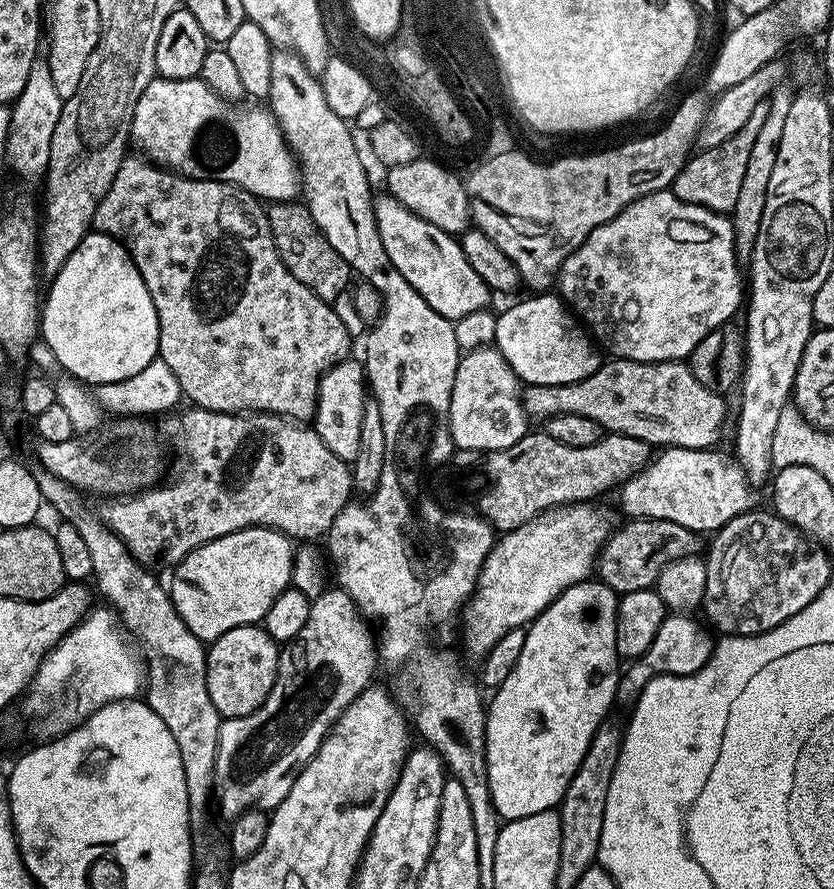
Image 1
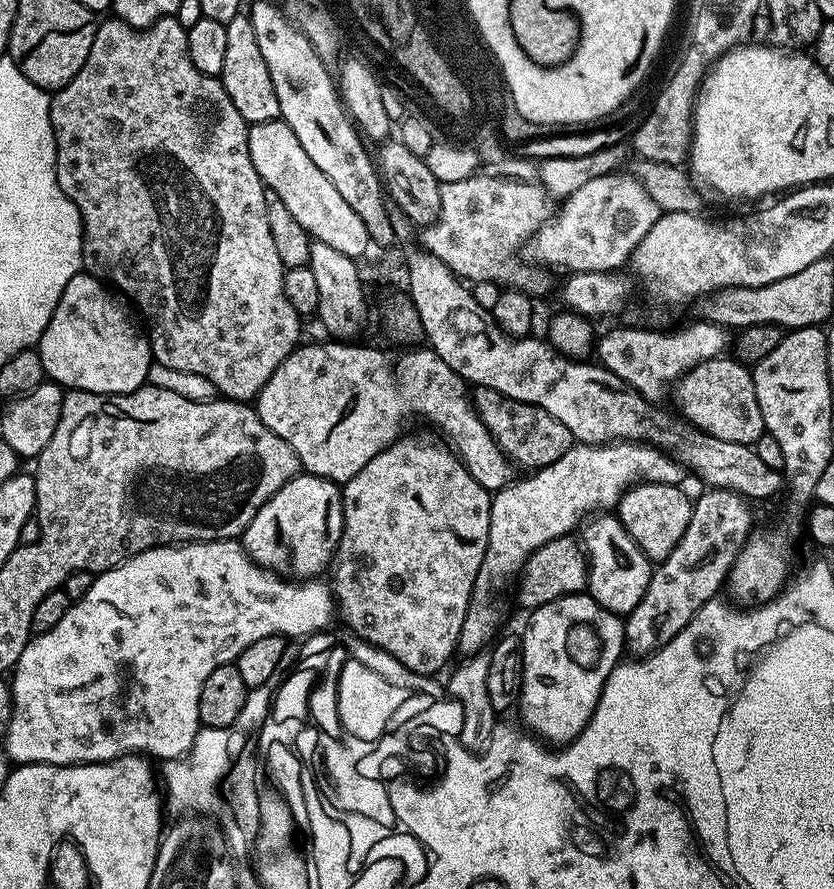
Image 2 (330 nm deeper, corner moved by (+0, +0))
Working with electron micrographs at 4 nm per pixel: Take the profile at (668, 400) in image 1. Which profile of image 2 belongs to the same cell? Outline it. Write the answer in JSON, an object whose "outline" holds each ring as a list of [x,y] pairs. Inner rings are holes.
{"outline":[[[727,355],[715,356],[713,360],[704,360],[694,366],[686,375],[681,376],[674,385],[676,404],[680,407],[679,415],[693,428],[710,434],[714,438],[722,438],[722,442],[738,442],[755,445],[756,439],[765,435],[762,422],[762,410],[758,410],[758,394],[754,394],[752,373],[741,361]]]}

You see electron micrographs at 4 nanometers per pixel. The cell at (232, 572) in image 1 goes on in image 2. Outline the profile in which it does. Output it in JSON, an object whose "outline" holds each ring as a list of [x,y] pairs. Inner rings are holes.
{"outline":[[[296,476],[254,514],[242,533],[244,549],[260,568],[297,582],[310,580],[327,569],[336,554],[344,525],[344,497],[341,485],[321,476]]]}

